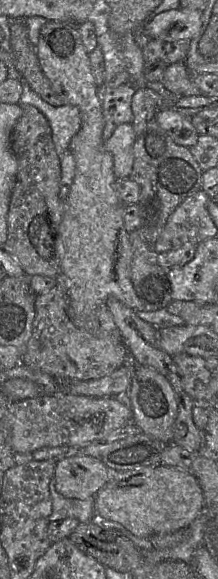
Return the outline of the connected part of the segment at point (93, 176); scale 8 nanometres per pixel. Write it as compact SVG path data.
M60 21L47 22L42 26L38 44L35 47L41 69L57 94L66 100L66 104L76 106L81 114L81 128L72 137L68 150L75 159L75 176L69 193L64 200L62 222L58 229L62 272L66 277L65 289L62 290L67 301L67 312L72 319L86 319L99 305L104 304L110 296L124 305L138 311L143 309L143 302L135 294L130 278L130 266L133 257L129 232L124 227L124 204L115 191L117 178L113 171L113 157L105 150L102 133L104 117L100 88L96 85L88 53L83 45L79 31Z

